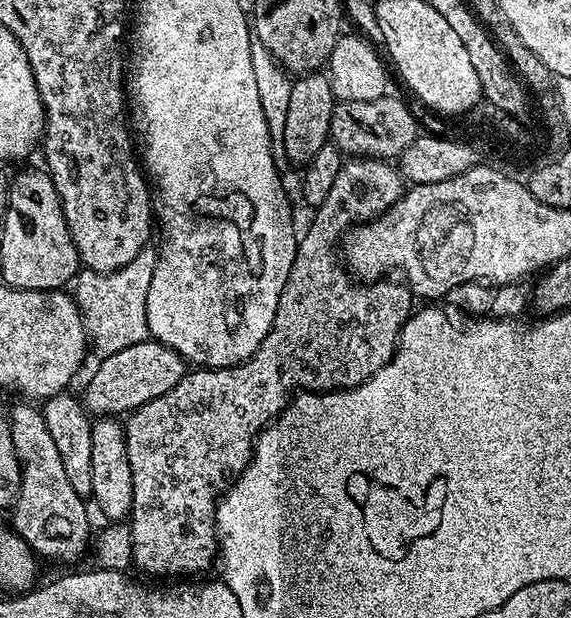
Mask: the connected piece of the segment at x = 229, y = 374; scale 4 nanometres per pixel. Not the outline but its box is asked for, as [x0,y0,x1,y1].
[124,158,415,578]

